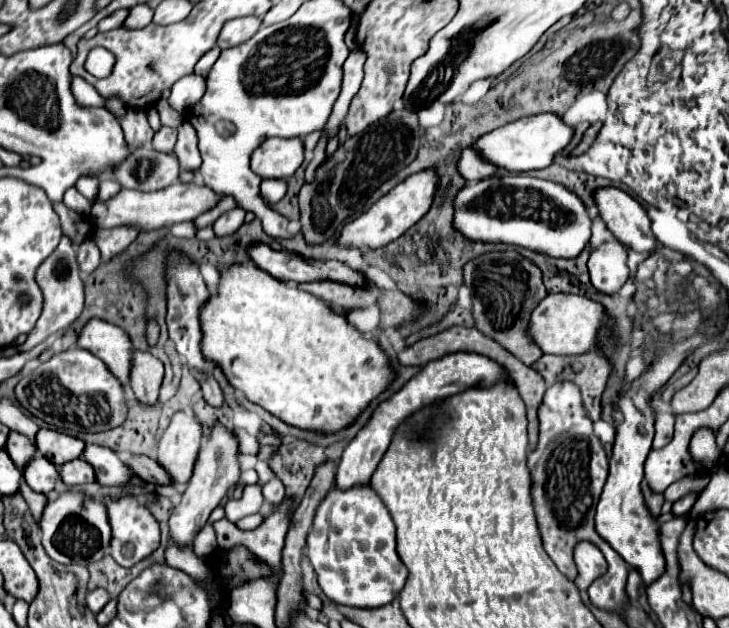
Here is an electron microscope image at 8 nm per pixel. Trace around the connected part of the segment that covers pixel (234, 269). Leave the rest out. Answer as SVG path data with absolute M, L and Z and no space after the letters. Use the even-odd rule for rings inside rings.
M239 262L239 264L231 264L229 268L223 268L219 272L219 284L217 284L217 294L215 296L209 296L209 300L201 306L201 312L199 312L199 322L201 322L201 332L203 332L203 338L201 338L201 352L203 352L203 358L211 360L215 366L221 368L221 372L225 374L227 382L235 388L235 390L241 390L247 400L251 400L253 404L259 404L261 408L265 408L267 412L271 412L273 416L281 418L283 422L291 424L291 426L297 426L297 428L303 428L303 430L317 430L317 432L335 432L335 430L341 430L345 426L349 426L355 416L359 416L359 412L375 398L379 396L387 384L393 380L393 372L389 368L389 360L387 356L381 352L381 348L377 346L375 340L365 340L361 336L359 330L355 330L341 312L331 312L321 300L317 300L315 296L311 296L309 292L303 292L299 288L287 288L285 282L281 280L275 280L273 276L269 276L267 272L259 270L257 266L253 266L251 262Z

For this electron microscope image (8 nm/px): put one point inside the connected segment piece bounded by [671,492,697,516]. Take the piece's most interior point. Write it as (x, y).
(683, 505)

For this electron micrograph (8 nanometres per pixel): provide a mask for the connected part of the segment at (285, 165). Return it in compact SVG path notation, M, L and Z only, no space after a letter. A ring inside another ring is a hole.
M269 138L251 156L251 170L261 178L291 178L301 164L301 138Z

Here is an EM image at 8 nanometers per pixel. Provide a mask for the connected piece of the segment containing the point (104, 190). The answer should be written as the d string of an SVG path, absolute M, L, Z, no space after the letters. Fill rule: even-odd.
M99 180L99 194L95 198L95 202L105 202L109 198L113 198L117 192L121 190L121 184L115 184L115 180Z

